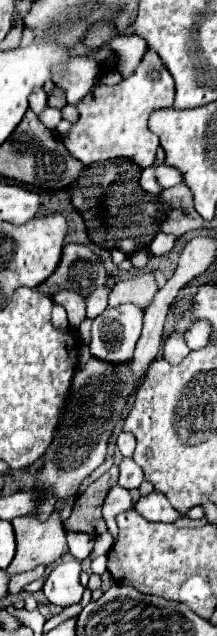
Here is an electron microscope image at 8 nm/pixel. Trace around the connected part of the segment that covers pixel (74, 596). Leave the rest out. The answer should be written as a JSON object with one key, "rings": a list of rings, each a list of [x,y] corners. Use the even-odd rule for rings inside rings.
{"rings":[[[64,560],[62,564],[58,564],[50,572],[50,576],[42,588],[42,592],[46,594],[50,604],[56,604],[60,608],[78,604],[84,594],[84,586],[78,582],[78,576],[80,576],[80,562]]]}

